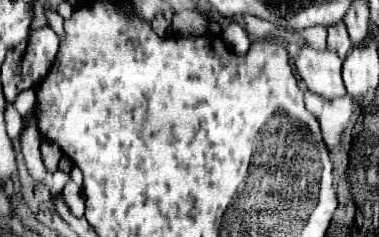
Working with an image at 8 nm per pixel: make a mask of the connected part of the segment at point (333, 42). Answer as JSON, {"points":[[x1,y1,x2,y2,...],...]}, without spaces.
{"points":[[340,21,336,25,330,25,328,27,328,49,338,53,340,59,344,59,348,55,352,47,352,41,348,37,348,31,346,31,346,25]]}

